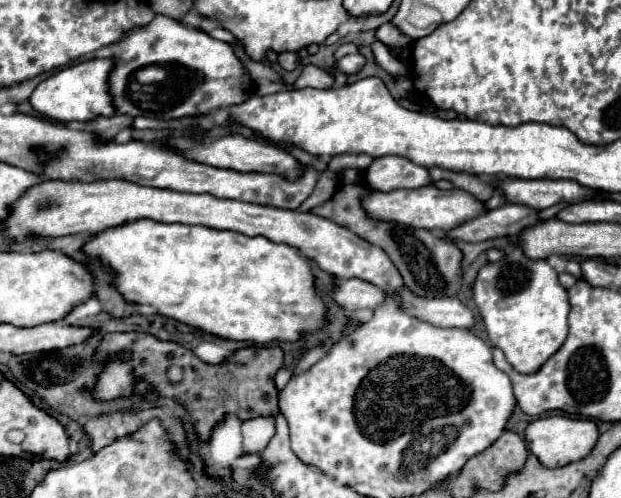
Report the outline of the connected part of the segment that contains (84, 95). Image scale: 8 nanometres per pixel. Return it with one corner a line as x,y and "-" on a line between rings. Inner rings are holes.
92,58
66,66
36,86
30,96
30,104
36,112
56,122
88,122
88,118
112,116
116,108
108,94
108,70
112,70
112,58

